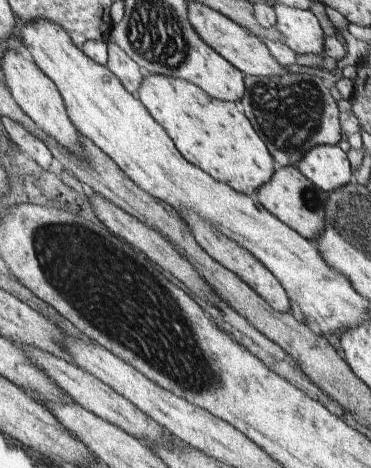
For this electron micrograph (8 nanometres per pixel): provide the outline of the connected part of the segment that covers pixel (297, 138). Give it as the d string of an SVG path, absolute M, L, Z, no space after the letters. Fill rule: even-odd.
M288 73L279 77L257 77L243 75L246 90L238 105L246 118L250 120L256 134L260 135L277 166L290 166L300 162L301 158L315 146L338 145L342 138L342 128L338 121L338 105L330 93L330 84L316 74Z

